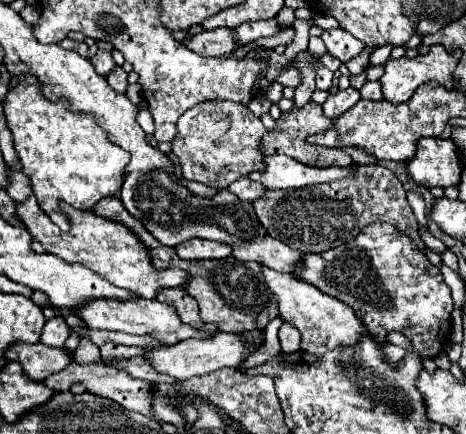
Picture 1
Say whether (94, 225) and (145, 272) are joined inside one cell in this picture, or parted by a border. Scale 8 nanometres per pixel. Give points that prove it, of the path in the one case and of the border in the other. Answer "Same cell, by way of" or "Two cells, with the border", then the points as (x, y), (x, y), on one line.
Same cell, by way of (86, 233), (116, 263)

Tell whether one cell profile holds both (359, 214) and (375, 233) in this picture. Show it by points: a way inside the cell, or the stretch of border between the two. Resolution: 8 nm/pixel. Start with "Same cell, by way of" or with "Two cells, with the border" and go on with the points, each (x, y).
Two cells, with the border (336, 248), (352, 242), (364, 228), (367, 228), (374, 222), (392, 223), (402, 234), (410, 238), (414, 244)

